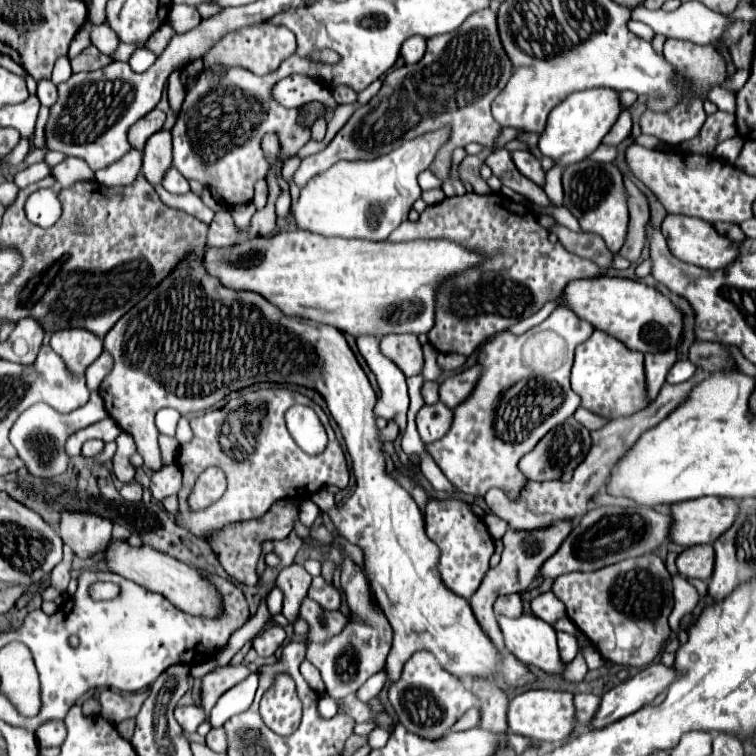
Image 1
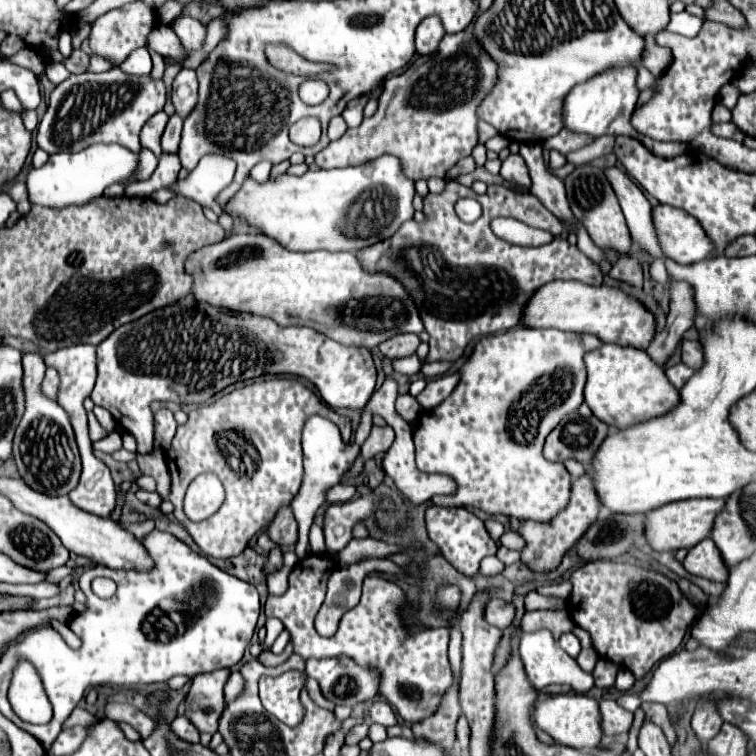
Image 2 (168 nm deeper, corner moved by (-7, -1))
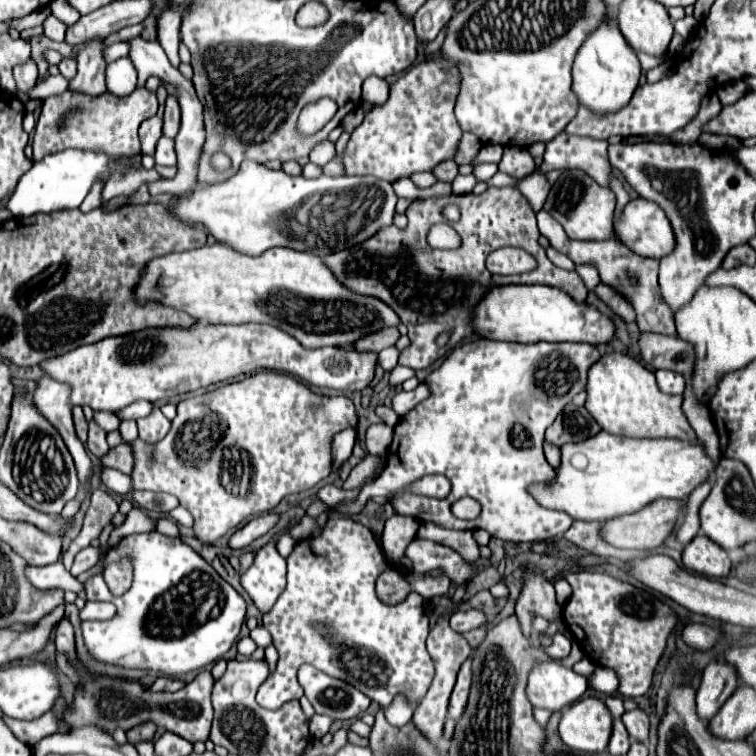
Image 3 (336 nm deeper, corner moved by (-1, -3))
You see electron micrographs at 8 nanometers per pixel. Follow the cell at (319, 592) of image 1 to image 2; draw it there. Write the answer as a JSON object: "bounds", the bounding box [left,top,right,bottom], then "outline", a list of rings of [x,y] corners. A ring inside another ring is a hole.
{"bounds":[315,560,375,636],"outline":[[[371,560],[361,564],[339,564],[333,570],[329,576],[325,602],[315,618],[315,628],[321,636],[333,636],[341,616],[359,604],[363,578],[369,572],[375,572],[371,568]]]}

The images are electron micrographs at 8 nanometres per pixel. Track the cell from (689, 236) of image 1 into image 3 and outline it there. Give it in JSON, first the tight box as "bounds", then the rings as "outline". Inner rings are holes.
{"bounds":[613,198,675,258],"outline":[[[635,198],[625,204],[621,210],[621,216],[613,220],[613,234],[635,254],[639,256],[649,256],[649,258],[661,258],[667,252],[673,250],[675,236],[671,232],[671,224],[665,216],[665,212],[655,204],[645,198]]]}

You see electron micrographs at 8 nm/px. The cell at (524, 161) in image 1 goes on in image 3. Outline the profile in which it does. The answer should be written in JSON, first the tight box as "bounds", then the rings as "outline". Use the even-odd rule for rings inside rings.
{"bounds":[537,210,677,336],"outline":[[[545,210],[537,212],[537,226],[539,226],[539,232],[549,240],[549,244],[555,250],[569,256],[575,264],[593,264],[597,268],[601,282],[607,284],[609,288],[613,288],[615,292],[619,292],[635,308],[637,326],[641,332],[659,332],[659,334],[667,334],[667,336],[677,334],[675,322],[673,322],[673,310],[663,300],[659,284],[657,284],[659,260],[637,256],[635,252],[625,248],[617,238],[609,238],[609,240],[601,240],[601,242],[571,240],[569,236],[565,236],[565,230],[561,228],[561,224],[557,224],[557,220],[551,220],[551,216]]]}

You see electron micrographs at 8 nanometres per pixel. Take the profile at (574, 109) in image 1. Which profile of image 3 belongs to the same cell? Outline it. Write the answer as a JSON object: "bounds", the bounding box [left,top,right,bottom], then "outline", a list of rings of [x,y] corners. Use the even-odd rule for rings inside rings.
{"bounds":[573,14,641,114],"outline":[[[607,14],[607,18],[585,38],[583,46],[577,50],[575,56],[573,90],[579,98],[579,104],[591,108],[597,114],[617,112],[631,100],[639,84],[639,76],[641,76],[641,66],[635,50],[621,36],[617,20],[611,14]]]}

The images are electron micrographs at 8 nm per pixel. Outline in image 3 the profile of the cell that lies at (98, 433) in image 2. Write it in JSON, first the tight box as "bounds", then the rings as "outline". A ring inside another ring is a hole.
{"bounds":[73,406,87,442],"outline":[[[73,406],[73,424],[75,424],[77,438],[81,442],[85,442],[87,440],[87,422],[85,422],[85,416],[83,416],[81,406]]]}

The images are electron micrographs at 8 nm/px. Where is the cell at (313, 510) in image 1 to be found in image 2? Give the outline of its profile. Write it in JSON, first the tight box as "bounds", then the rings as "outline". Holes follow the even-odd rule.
{"bounds":[309,523,326,554],"outline":[[[315,523],[310,528],[309,544],[313,554],[319,554],[326,551],[323,529]]]}

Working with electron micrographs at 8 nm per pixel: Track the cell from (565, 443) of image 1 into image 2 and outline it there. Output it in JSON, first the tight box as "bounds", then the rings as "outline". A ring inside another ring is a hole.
{"bounds":[543,412,609,468],"outline":[[[579,412],[569,414],[559,426],[547,436],[543,456],[549,462],[565,462],[569,458],[579,460],[585,468],[591,466],[593,456],[609,434],[609,426],[601,420],[583,418]]]}

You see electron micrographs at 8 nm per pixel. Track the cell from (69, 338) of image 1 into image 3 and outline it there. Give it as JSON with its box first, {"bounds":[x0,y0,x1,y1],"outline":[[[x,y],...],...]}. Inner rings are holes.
{"bounds":[33,376,93,482],"outline":[[[47,376],[39,378],[37,384],[39,386],[33,392],[33,406],[61,434],[65,446],[69,448],[69,452],[71,452],[71,456],[75,460],[75,466],[77,466],[77,472],[79,472],[79,480],[83,482],[93,472],[91,472],[91,460],[89,460],[89,456],[85,452],[85,446],[83,446],[83,442],[77,440],[77,434],[75,434],[75,428],[73,428],[69,386],[67,384],[57,384],[55,380],[49,380]]]}

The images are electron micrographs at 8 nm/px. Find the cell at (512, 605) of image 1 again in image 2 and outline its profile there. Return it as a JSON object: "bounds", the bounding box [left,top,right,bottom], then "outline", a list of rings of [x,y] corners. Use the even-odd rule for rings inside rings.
{"bounds":[487,598,515,628],"outline":[[[493,598],[493,602],[487,604],[487,622],[491,622],[493,626],[509,628],[513,624],[513,620],[515,620],[515,604],[513,602]]]}

